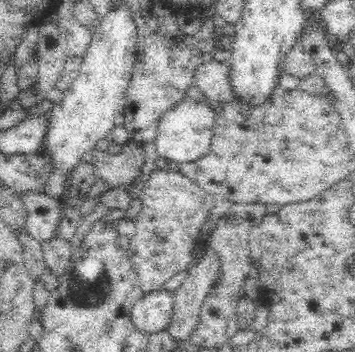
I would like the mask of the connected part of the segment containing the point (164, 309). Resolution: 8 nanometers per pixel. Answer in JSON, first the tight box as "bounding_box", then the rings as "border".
{"bounding_box":[130,287,172,335],"border":[[[162,287],[144,294],[142,299],[134,302],[131,309],[130,318],[134,331],[151,335],[166,330],[172,311],[172,291]]]}

